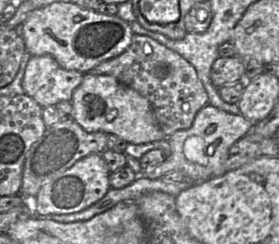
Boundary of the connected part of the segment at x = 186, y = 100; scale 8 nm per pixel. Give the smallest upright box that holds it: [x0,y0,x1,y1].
[88,34,209,137]

